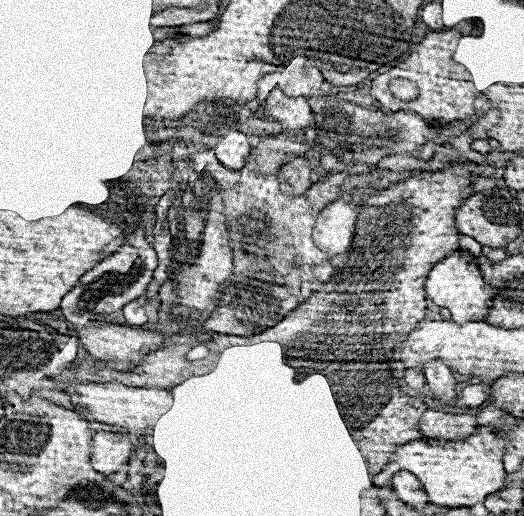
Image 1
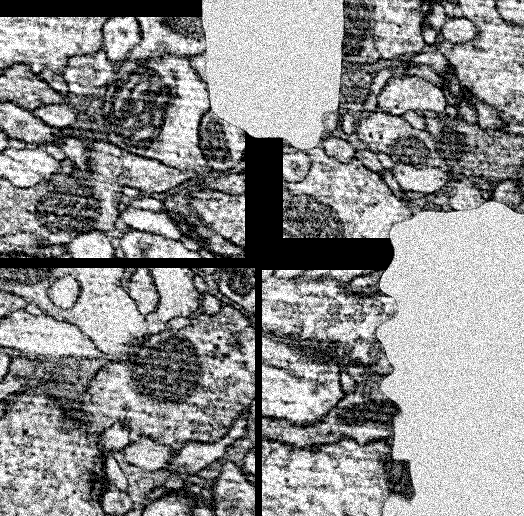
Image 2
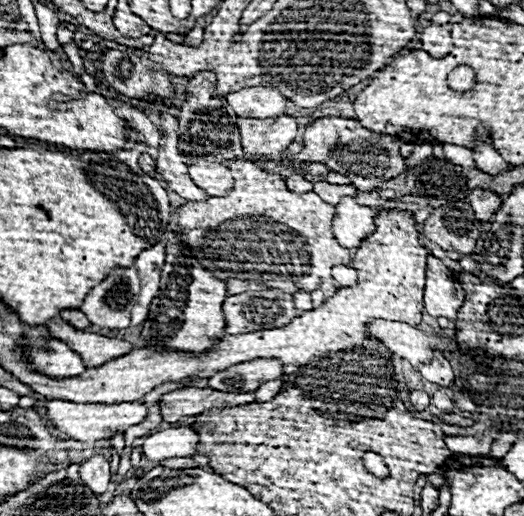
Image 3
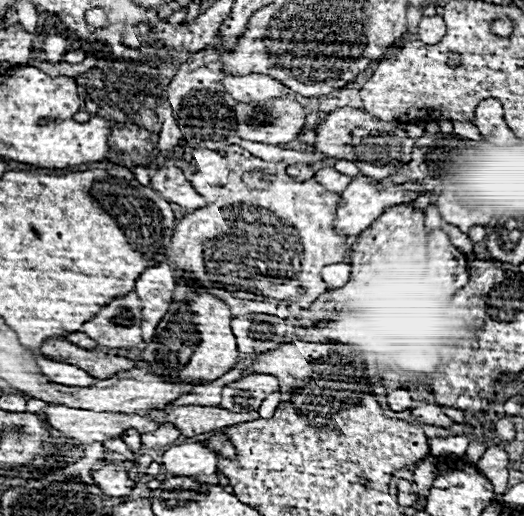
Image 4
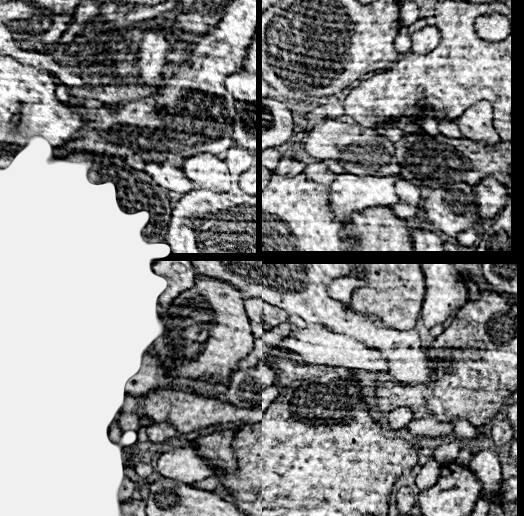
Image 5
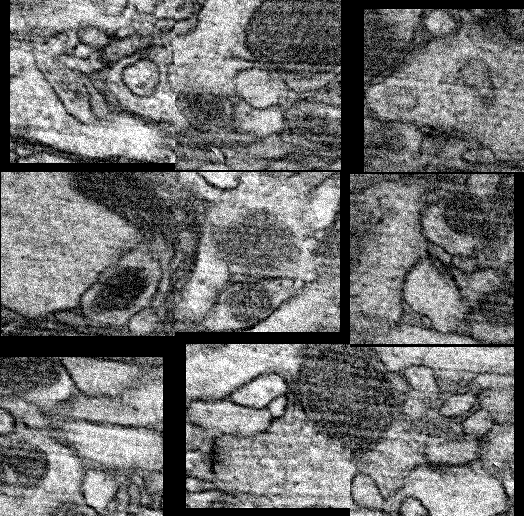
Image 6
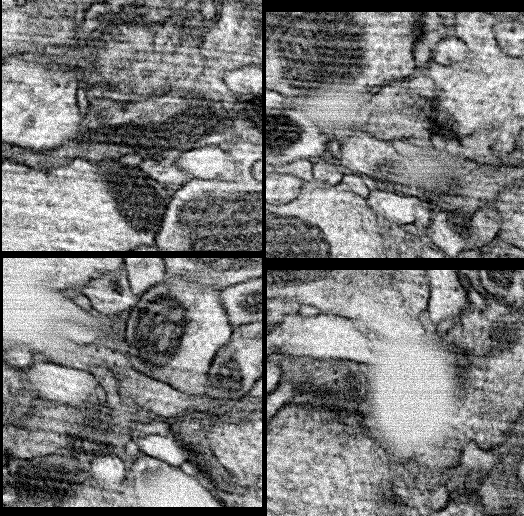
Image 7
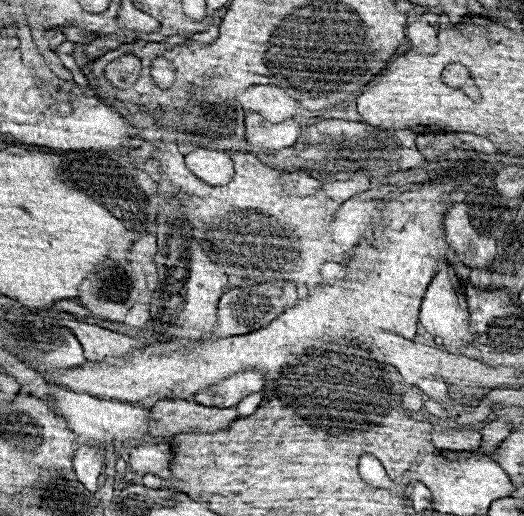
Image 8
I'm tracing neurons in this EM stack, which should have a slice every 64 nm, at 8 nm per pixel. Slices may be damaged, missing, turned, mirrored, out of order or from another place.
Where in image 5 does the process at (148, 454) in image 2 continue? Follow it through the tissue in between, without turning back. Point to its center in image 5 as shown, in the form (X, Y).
(428, 427)

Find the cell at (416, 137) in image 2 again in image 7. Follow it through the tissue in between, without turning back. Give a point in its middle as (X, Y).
(379, 160)

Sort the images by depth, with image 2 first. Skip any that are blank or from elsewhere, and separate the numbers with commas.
2, 7, 5, 4, 3, 8, 6, 1

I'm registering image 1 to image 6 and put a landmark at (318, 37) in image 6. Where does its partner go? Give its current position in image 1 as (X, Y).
(355, 31)

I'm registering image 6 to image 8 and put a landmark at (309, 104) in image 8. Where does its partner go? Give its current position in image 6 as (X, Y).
(293, 86)

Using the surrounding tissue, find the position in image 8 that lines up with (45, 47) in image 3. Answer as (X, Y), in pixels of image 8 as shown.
(36, 52)

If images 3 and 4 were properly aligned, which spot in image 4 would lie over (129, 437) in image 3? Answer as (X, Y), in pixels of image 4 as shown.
(146, 446)

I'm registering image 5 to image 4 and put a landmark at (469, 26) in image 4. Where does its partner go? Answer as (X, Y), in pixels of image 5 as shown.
(460, 31)

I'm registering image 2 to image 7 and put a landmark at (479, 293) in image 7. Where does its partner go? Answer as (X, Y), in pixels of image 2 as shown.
(214, 296)

